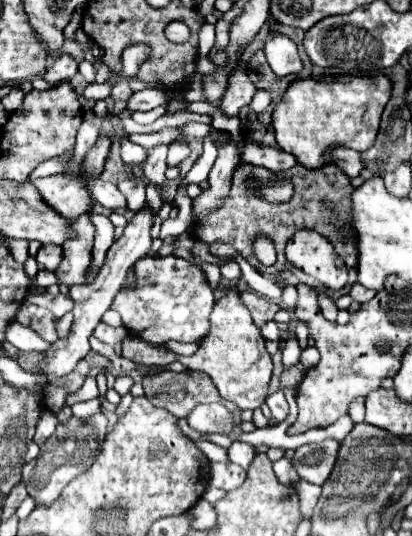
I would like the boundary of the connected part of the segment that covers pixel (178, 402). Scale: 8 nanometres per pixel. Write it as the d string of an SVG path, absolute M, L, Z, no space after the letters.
M164 370L164 372L158 372L158 374L154 374L154 376L144 376L142 386L144 386L144 390L146 390L146 398L148 398L154 406L166 408L166 410L168 410L170 414L174 414L176 418L186 418L198 404L204 404L204 402L220 402L220 404L224 404L230 412L236 412L236 410L238 410L236 404L226 402L226 400L220 398L220 394L218 394L218 390L216 390L212 378L210 378L208 374L204 374L204 372L192 372L192 370L190 370L190 372L176 374L176 372Z

